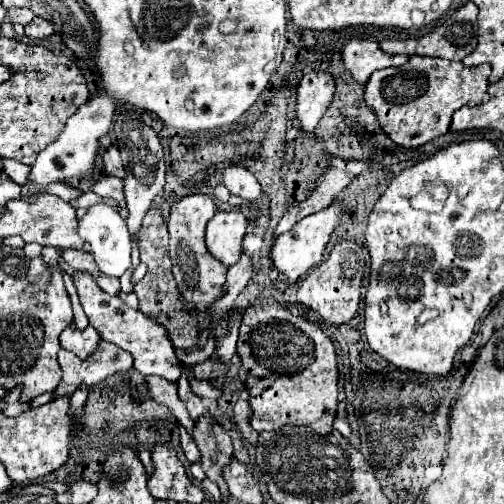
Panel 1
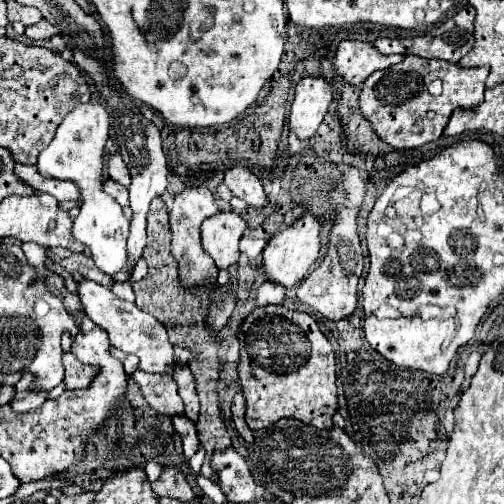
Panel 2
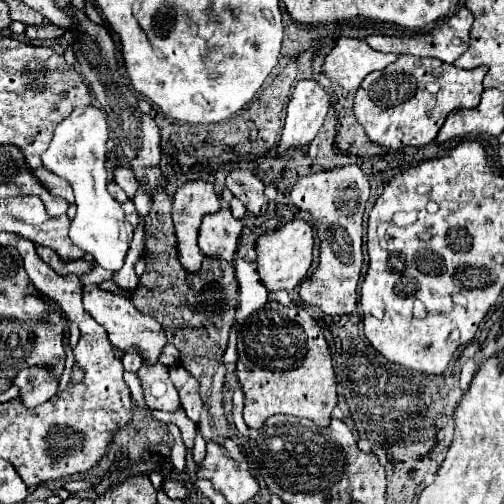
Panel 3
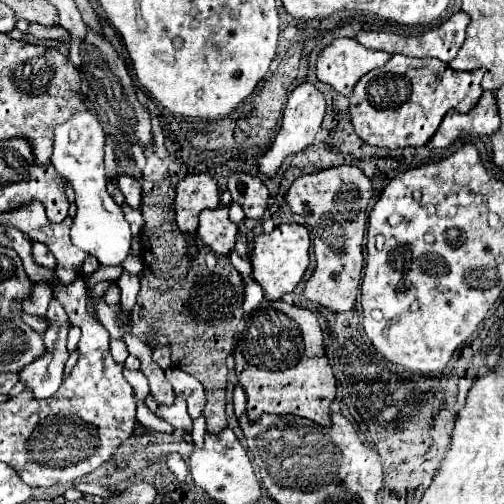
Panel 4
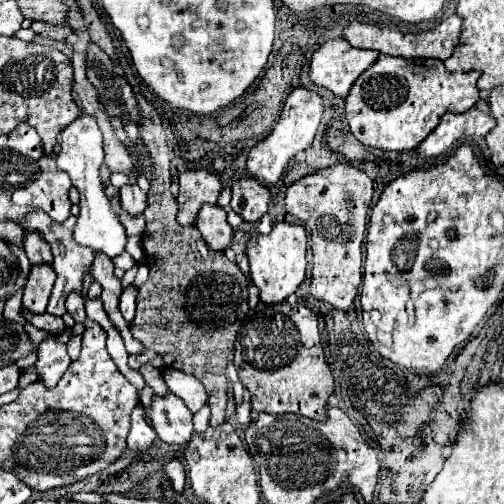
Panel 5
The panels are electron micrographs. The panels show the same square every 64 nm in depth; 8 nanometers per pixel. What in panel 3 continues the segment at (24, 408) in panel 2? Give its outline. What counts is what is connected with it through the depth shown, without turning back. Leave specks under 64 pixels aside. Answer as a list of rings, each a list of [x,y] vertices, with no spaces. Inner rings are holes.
[[[30,366],[18,372],[14,384],[20,388],[18,400],[24,406],[36,408],[56,394],[58,380],[44,366]]]

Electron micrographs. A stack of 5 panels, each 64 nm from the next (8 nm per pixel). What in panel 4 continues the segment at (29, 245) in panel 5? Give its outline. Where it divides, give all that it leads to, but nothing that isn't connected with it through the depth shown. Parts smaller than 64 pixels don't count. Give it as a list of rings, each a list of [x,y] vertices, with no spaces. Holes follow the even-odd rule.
[[[34,242],[34,256],[36,256],[36,264],[52,270],[56,268],[56,258],[52,256],[52,252],[48,252],[48,248],[44,248],[44,244]]]

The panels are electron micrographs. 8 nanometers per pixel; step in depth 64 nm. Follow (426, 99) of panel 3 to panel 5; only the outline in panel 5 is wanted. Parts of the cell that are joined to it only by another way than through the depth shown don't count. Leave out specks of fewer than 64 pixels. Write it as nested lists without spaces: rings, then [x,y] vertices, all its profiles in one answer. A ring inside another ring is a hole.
[[[380,56],[380,60],[364,72],[352,86],[346,98],[346,120],[352,134],[366,146],[380,150],[412,150],[416,148],[440,122],[446,112],[466,112],[478,98],[480,90],[476,86],[482,72],[448,72],[440,60],[404,60],[400,56]]]

